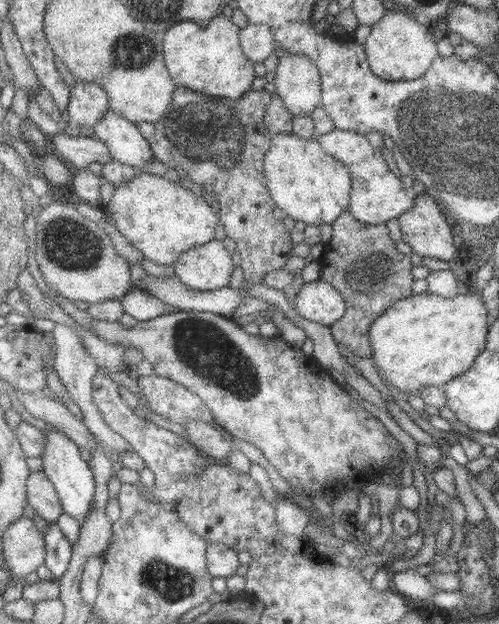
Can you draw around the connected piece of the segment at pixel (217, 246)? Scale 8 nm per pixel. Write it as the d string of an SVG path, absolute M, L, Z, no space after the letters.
M215 239L188 250L176 264L175 272L190 288L212 291L229 286L235 268L225 242Z

